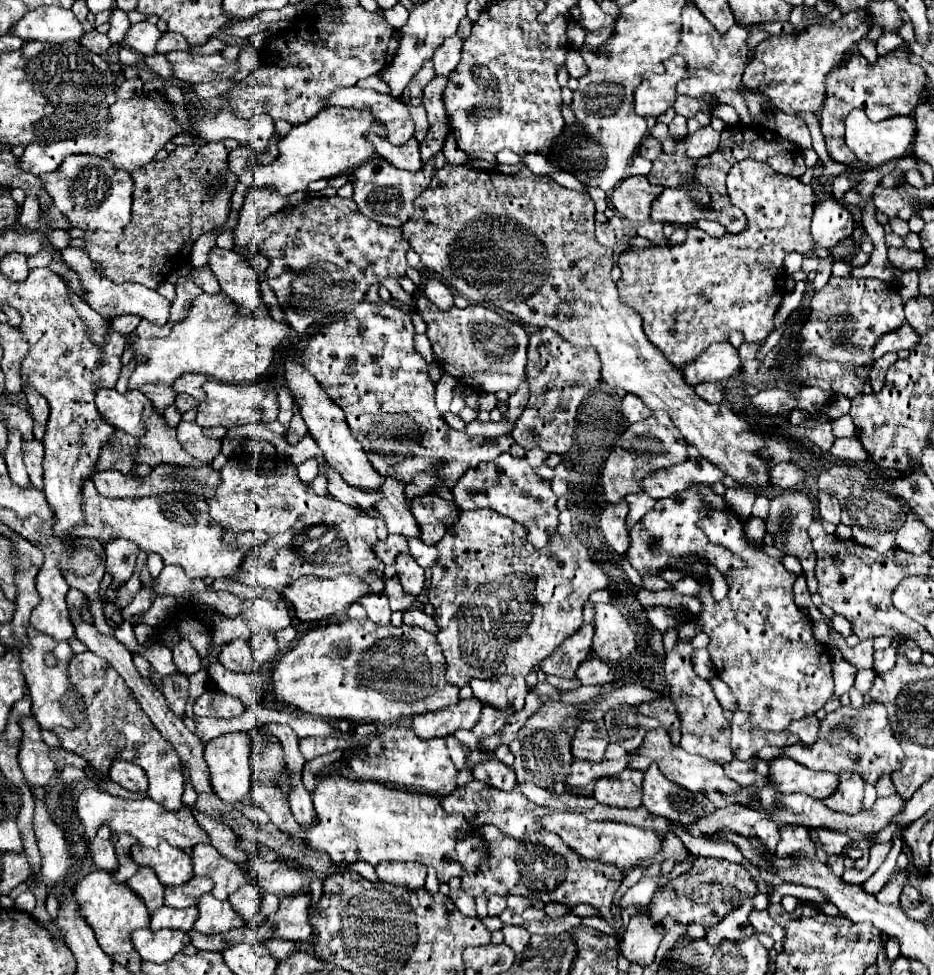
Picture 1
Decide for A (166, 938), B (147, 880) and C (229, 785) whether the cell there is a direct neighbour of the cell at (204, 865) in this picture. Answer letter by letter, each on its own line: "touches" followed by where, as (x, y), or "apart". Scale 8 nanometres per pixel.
A: apart
B: apart
C: apart

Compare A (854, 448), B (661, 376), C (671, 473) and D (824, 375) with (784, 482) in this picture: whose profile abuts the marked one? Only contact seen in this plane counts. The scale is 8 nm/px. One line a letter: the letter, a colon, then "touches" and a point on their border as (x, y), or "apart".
A: apart
B: touches (770, 477)
C: apart
D: apart

